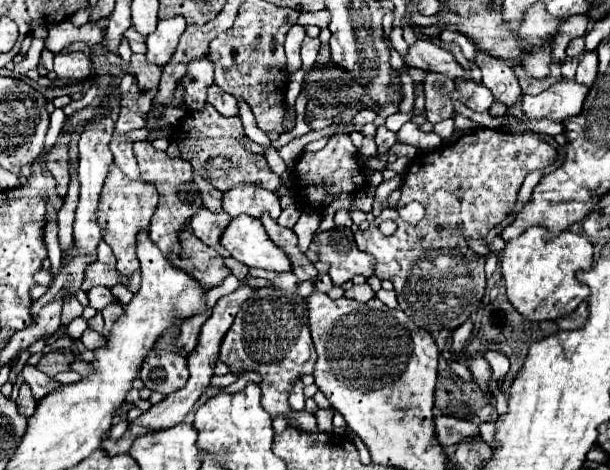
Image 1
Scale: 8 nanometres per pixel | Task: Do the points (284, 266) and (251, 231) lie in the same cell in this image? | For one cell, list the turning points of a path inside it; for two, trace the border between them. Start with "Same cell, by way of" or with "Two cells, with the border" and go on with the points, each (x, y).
Same cell, by way of (267, 248)

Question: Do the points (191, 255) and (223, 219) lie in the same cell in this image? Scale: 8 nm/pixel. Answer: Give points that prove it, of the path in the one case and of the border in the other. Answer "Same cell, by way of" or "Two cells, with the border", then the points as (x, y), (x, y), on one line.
Two cells, with the border (189, 229), (195, 237), (198, 237), (206, 246), (215, 249), (224, 258)

